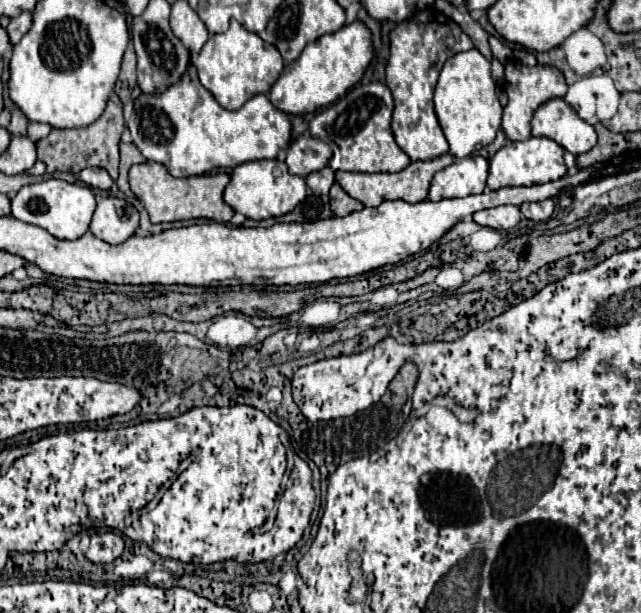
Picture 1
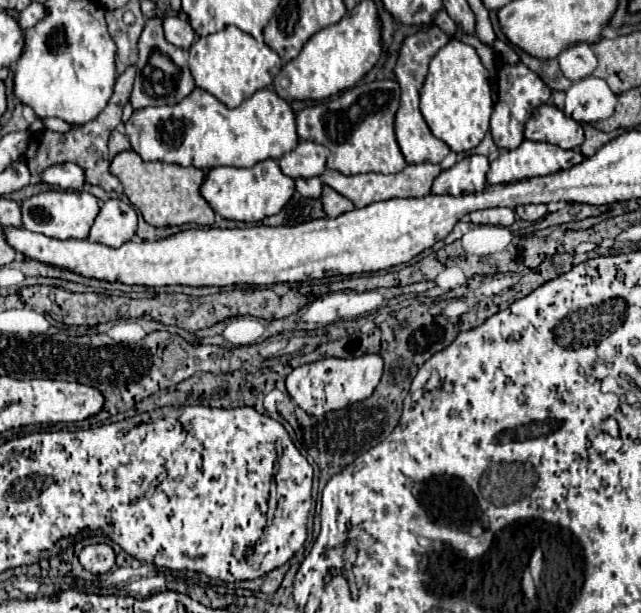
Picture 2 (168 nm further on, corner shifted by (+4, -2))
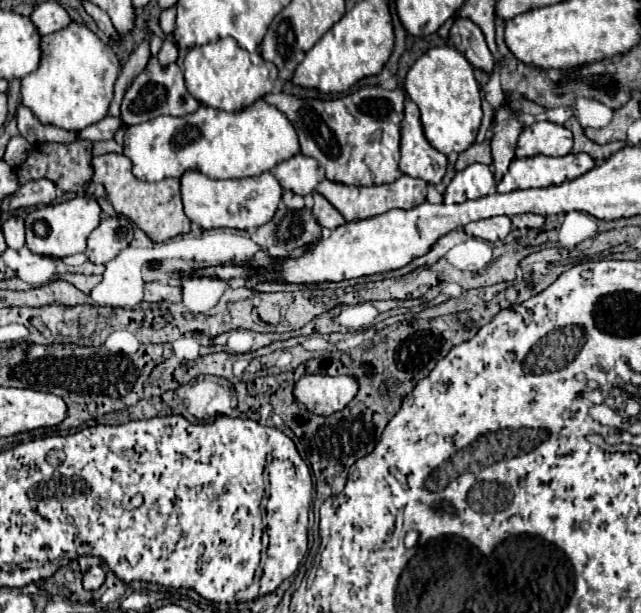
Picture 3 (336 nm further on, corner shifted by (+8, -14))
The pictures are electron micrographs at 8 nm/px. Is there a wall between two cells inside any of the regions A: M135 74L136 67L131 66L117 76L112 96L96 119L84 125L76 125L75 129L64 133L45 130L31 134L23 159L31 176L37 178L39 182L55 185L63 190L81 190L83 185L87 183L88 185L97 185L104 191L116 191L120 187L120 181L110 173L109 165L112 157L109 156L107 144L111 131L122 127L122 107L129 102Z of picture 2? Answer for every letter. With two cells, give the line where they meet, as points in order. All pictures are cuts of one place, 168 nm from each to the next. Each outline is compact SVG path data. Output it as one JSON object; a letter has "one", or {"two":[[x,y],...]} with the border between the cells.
{"A":{"two":[[36,177],[49,166],[68,161],[74,162],[84,171],[86,182]]}}

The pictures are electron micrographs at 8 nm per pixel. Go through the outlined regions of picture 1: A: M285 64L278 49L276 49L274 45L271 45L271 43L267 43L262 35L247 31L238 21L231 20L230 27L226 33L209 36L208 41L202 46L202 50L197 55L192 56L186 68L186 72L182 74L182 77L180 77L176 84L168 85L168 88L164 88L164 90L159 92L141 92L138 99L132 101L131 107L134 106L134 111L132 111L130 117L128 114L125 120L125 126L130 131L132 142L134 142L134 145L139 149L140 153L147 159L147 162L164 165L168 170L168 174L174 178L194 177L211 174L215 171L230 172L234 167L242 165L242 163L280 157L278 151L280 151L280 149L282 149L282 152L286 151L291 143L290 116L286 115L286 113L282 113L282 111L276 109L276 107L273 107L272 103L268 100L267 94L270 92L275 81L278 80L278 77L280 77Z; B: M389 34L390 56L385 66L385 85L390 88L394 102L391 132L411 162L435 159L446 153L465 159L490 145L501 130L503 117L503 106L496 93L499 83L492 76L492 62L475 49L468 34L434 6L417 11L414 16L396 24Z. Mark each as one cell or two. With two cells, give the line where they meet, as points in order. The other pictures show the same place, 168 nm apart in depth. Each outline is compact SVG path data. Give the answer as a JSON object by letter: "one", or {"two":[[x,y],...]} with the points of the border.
{"A":{"two":[[191,60],[199,82],[225,108],[237,109],[254,94],[266,94]]},"B":{"two":[[474,48],[458,52],[443,63],[433,91],[434,111],[447,140],[449,152]]}}

